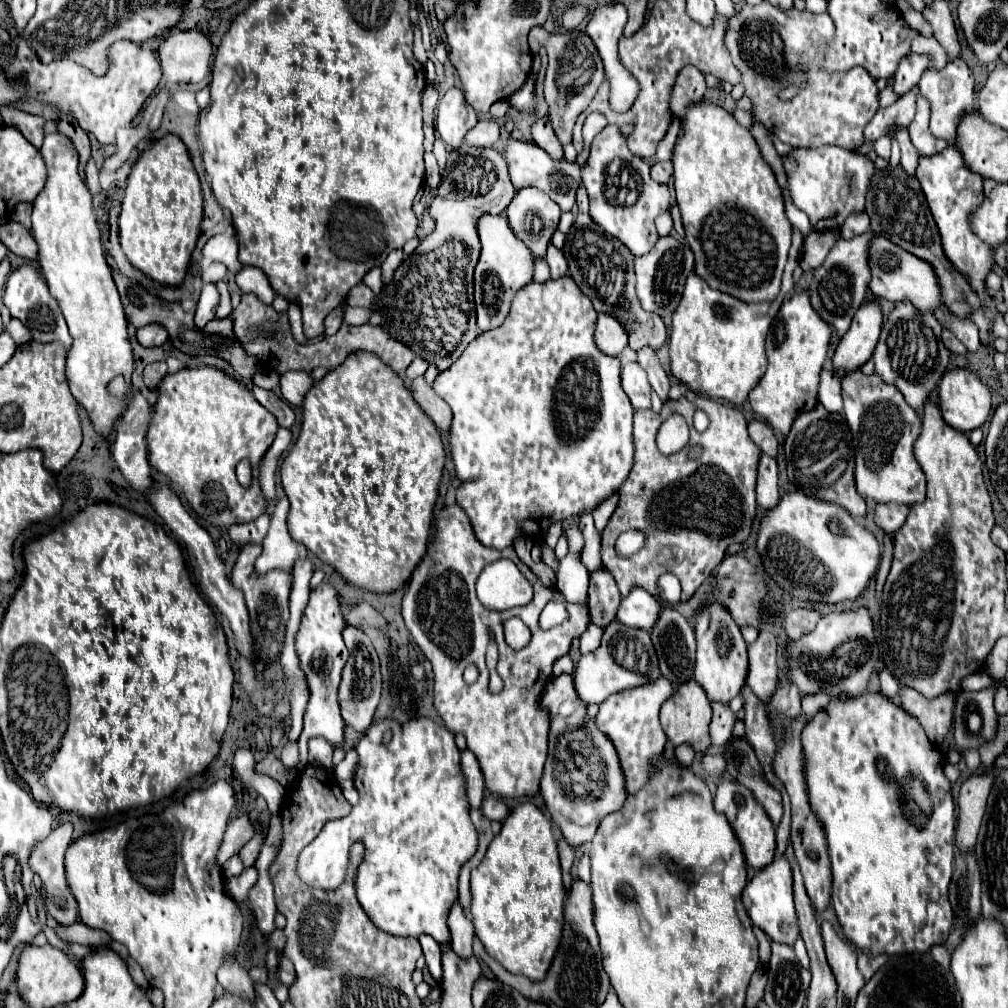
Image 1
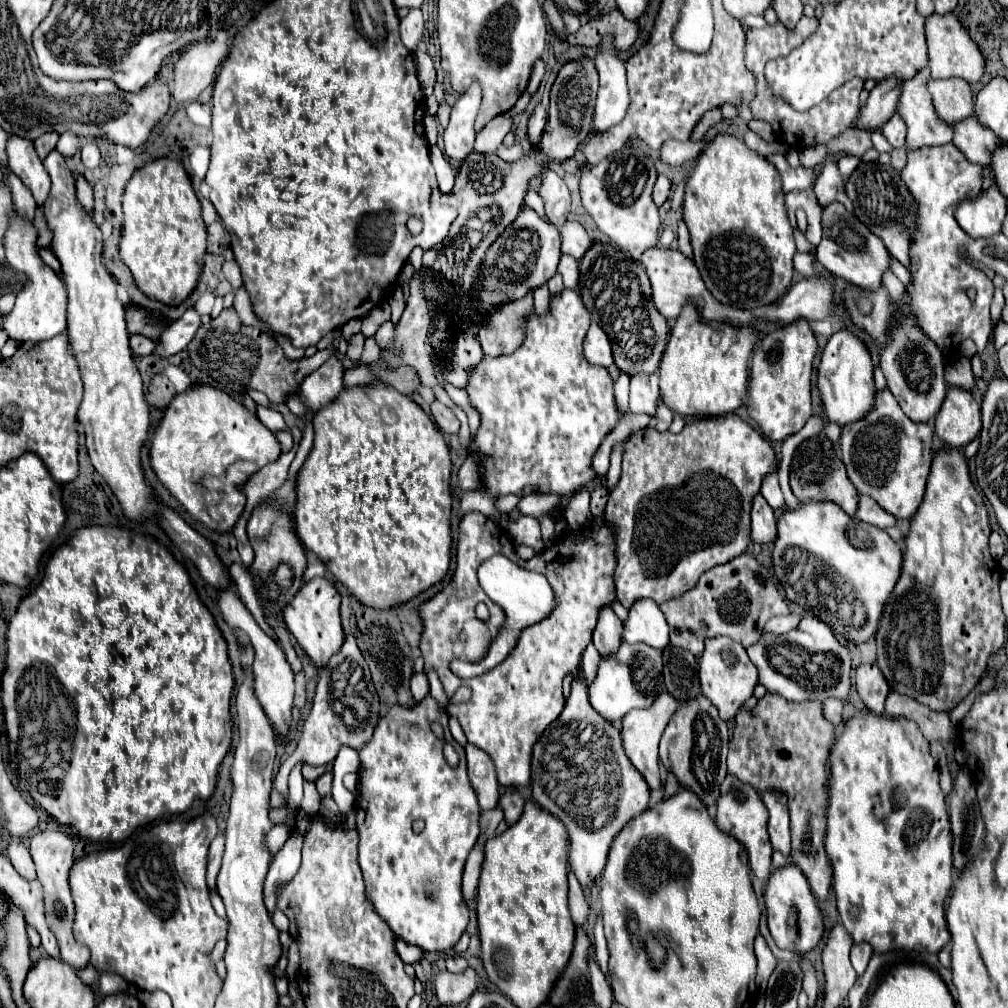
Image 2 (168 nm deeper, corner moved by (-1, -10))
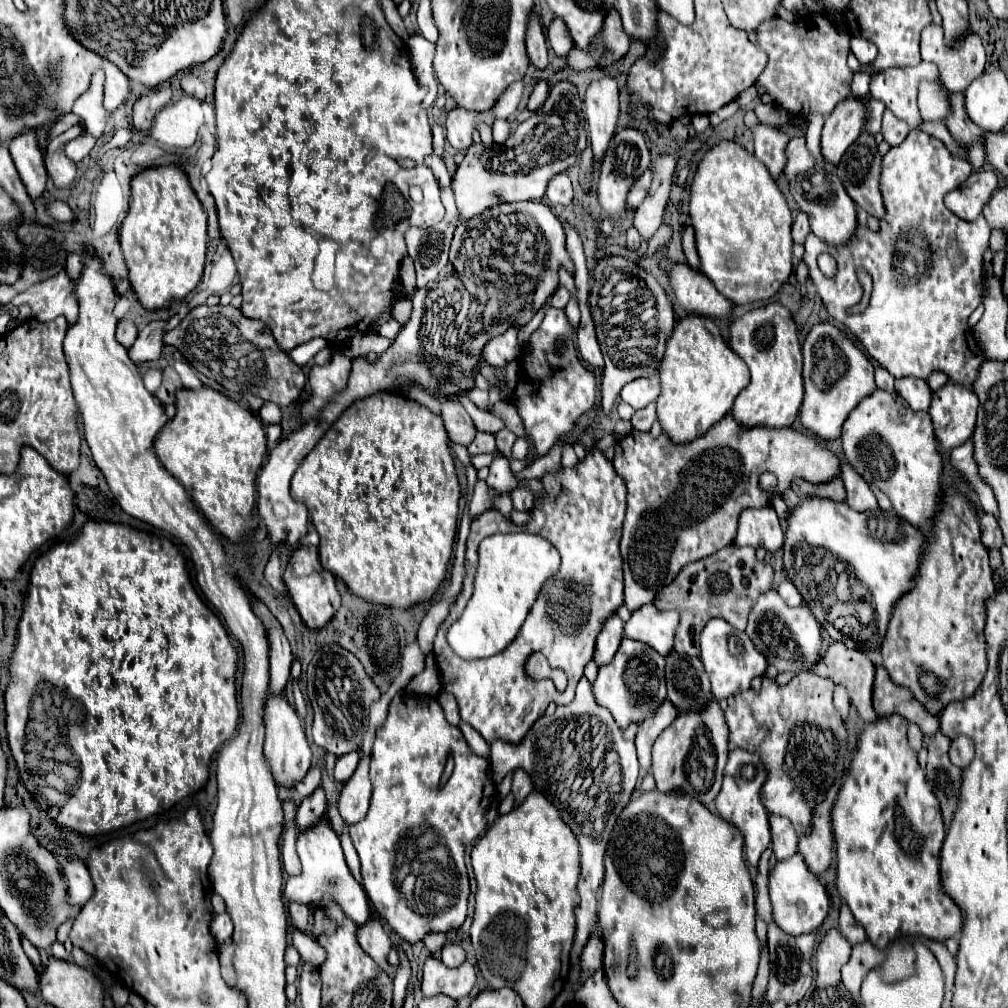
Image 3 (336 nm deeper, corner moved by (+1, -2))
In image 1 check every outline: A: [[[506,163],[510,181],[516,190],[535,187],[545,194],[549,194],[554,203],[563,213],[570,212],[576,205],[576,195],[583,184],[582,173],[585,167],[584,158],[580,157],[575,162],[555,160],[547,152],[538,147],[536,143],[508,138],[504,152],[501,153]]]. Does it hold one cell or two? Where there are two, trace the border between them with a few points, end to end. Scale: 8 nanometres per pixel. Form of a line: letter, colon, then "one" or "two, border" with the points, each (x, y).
A: one

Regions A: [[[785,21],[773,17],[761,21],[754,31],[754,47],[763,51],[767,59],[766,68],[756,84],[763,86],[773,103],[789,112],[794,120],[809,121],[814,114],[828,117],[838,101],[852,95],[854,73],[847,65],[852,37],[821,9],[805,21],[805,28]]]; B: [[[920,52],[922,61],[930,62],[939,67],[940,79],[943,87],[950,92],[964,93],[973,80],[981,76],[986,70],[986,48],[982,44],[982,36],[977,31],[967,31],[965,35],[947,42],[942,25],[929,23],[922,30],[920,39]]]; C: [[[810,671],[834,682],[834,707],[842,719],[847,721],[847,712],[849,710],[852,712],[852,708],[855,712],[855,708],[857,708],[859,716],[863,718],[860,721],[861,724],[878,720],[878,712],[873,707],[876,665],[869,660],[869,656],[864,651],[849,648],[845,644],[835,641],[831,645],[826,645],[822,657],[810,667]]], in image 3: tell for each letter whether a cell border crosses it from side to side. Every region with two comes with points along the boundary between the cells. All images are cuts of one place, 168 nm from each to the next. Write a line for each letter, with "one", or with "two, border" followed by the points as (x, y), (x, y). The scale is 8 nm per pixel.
A: one
B: one
C: two, border (834, 685), (839, 683), (846, 690), (851, 702), (851, 708)

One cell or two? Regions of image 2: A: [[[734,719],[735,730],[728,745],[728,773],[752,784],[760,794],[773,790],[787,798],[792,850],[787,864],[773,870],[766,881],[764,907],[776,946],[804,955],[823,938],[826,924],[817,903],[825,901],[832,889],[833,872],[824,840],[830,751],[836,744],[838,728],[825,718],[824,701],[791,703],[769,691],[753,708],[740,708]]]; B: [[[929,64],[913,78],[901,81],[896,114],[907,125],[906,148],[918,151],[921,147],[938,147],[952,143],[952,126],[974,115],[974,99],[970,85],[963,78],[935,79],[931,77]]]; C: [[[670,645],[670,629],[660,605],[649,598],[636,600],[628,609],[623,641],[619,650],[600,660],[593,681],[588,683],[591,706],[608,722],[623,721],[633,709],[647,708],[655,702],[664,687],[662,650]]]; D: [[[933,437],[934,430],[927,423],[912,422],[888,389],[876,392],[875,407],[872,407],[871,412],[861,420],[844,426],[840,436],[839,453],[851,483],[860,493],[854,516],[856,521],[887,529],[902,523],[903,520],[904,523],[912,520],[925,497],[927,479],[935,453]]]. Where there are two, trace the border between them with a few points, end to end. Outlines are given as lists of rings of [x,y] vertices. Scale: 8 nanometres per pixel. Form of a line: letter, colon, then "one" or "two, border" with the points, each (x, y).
A: two, border (789, 860), (792, 860), (799, 868), (806, 878), (810, 891), (818, 900)
B: two, border (931, 77), (927, 81), (926, 87), (931, 98), (934, 114), (951, 126)
C: two, border (623, 641), (646, 643), (661, 651)
D: two, border (860, 495), (868, 495), (899, 522)

